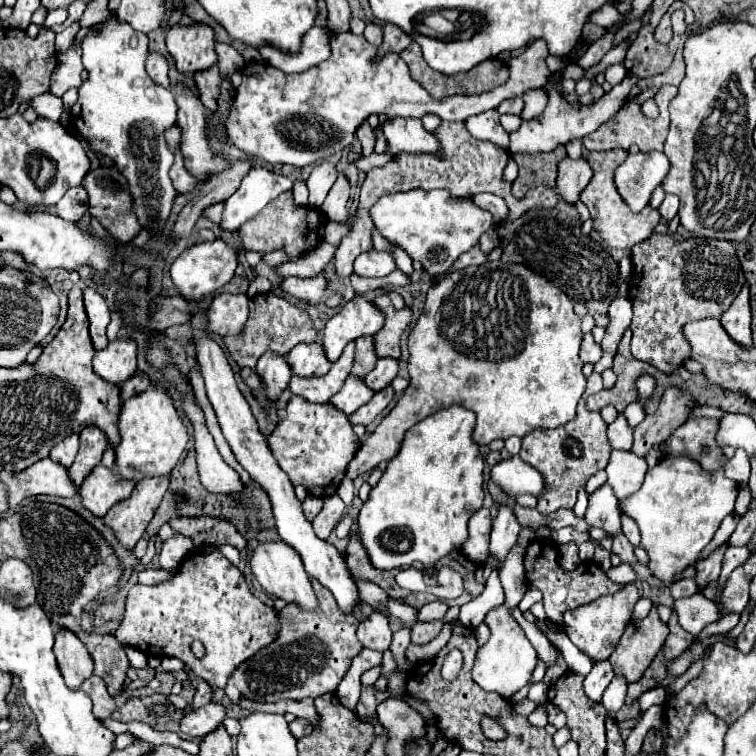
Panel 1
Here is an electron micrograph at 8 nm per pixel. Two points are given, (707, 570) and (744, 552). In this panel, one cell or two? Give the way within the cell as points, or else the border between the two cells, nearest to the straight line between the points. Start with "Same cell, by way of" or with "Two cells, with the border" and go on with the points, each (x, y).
Two cells, with the border (717, 580), (718, 577), (720, 577), (722, 571), (724, 554), (726, 553), (726, 550), (729, 546)

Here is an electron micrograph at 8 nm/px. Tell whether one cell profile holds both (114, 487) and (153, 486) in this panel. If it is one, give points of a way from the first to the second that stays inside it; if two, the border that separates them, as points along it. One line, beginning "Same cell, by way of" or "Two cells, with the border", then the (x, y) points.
Two cells, with the border (104, 518), (106, 516), (106, 513), (115, 504), (118, 504), (118, 501), (126, 500), (134, 492), (136, 483)

